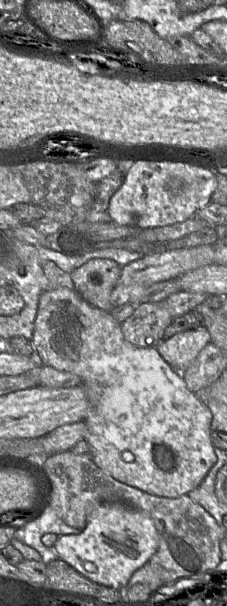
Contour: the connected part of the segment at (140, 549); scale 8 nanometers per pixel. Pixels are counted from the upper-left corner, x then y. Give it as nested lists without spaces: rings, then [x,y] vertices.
[[[102,503],[88,515],[86,526],[79,534],[59,535],[54,548],[58,558],[91,581],[113,589],[120,589],[126,586],[131,575],[152,557],[158,545],[157,529],[147,512],[125,503]]]

